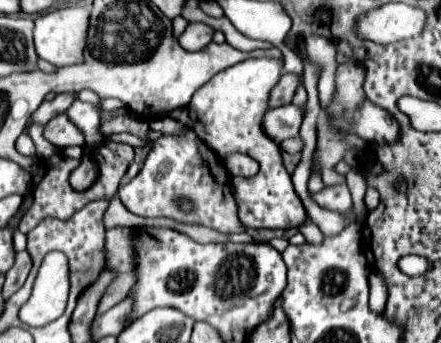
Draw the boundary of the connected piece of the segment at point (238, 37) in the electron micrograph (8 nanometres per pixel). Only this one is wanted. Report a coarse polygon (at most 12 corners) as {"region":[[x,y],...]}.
{"region":[[218,19],[216,29],[226,35],[226,43],[242,51],[272,49],[272,43],[254,41],[228,21]]}

